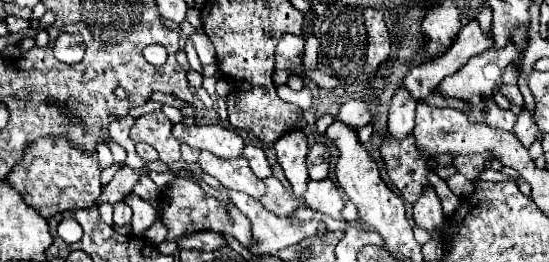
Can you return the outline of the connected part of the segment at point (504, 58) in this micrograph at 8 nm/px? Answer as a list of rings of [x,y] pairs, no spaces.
[[[506,44],[506,48],[488,48],[486,52],[470,58],[456,74],[446,76],[442,80],[442,84],[438,86],[438,92],[442,96],[450,96],[450,98],[460,98],[472,104],[472,110],[468,114],[468,118],[472,122],[484,122],[488,126],[494,128],[504,128],[504,130],[512,130],[516,124],[516,114],[510,110],[502,110],[494,104],[492,100],[492,88],[502,84],[502,74],[504,68],[508,64],[512,64],[518,58],[518,52],[522,52],[522,48],[518,48],[518,44]]]

